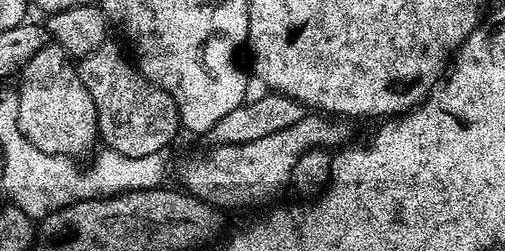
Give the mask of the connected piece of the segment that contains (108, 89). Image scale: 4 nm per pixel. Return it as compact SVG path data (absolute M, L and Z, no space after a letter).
M115 41L102 44L94 53L90 53L85 59L79 60L78 70L82 85L86 85L86 93L94 101L96 110L96 130L101 144L109 147L109 152L126 157L150 157L150 153L158 153L168 149L172 138L181 134L180 114L174 105L174 97L166 93L158 85L154 85L146 76L137 69L135 62L119 47Z

